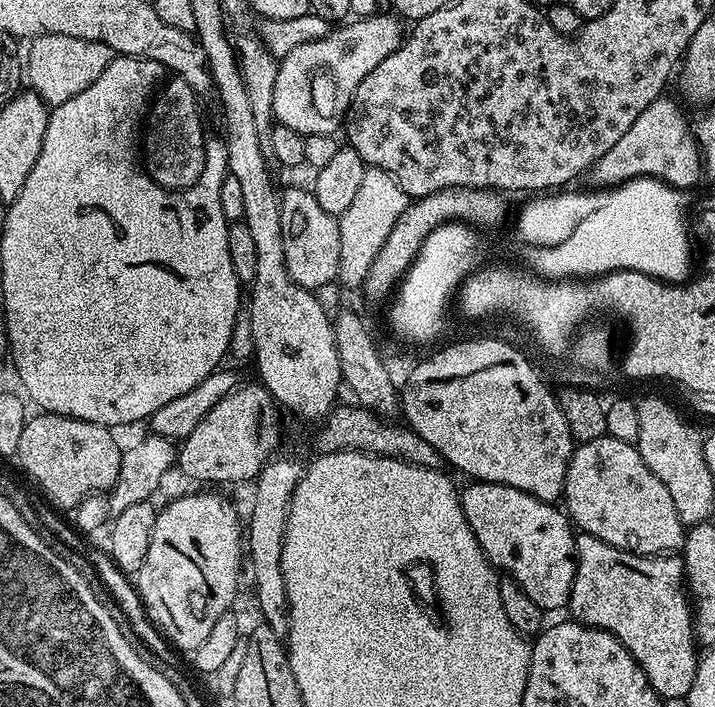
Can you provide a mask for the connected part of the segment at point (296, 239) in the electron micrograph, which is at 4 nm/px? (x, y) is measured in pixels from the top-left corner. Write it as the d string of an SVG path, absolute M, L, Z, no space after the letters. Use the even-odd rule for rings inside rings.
M307 187L283 189L280 197L282 210L282 246L286 250L286 270L298 286L309 290L321 290L328 283L336 280L338 270L338 226L339 219L331 216L322 206L318 206L318 198Z

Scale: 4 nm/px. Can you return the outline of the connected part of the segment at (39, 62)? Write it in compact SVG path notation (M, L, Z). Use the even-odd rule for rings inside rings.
M44 33L31 37L27 44L26 55L22 60L27 87L41 96L49 106L70 102L70 98L82 94L82 90L87 90L114 58L110 46L100 41L87 41L86 38L67 37L66 34Z

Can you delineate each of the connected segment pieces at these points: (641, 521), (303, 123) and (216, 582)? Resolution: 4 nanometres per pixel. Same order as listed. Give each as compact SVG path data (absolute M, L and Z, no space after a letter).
M613 436L575 445L566 470L562 504L568 519L583 535L598 538L623 552L659 556L685 547L686 526L678 518L678 510L674 510L674 498L658 482L654 470L642 462L636 445L618 442Z
M382 10L341 23L322 39L304 42L281 57L274 82L272 115L275 121L303 136L337 133L362 79L404 43L406 24L403 17L388 12Z
M216 490L200 491L204 492L180 496L157 511L154 530L150 534L150 550L146 550L146 558L134 576L149 618L160 627L161 634L185 654L202 646L214 622L233 607L232 599L240 584L240 564L242 568L242 516L236 513L235 506L226 497L212 492Z

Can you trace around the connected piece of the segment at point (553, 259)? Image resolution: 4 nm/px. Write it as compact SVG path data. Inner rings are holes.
M640 177L628 181L632 188L625 184L619 186L624 189L620 196L612 200L608 206L589 215L568 240L554 247L542 247L532 251L525 251L516 262L533 275L549 280L564 280L577 278L591 278L614 271L634 271L646 273L656 279L667 280L668 283L685 283L692 270L690 270L690 242L684 206L687 196L683 191L673 188L661 180L651 177Z

